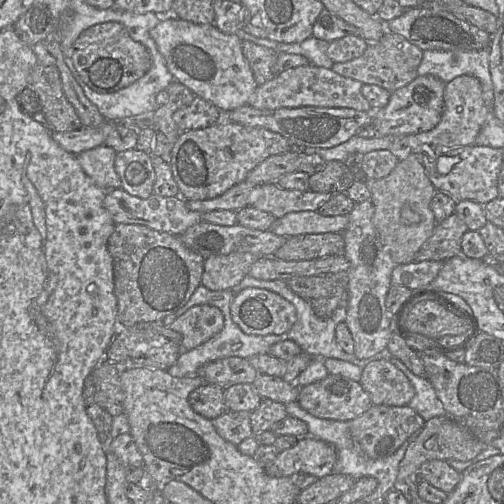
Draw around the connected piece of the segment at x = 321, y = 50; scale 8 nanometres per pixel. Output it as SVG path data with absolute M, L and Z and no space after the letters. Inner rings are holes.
M239 29L236 34L242 41L247 40L258 45L271 48L279 53L294 53L306 57L310 64L332 69L333 62L327 55L327 48L330 42L311 36L300 43L282 43L270 39L263 39L253 36Z

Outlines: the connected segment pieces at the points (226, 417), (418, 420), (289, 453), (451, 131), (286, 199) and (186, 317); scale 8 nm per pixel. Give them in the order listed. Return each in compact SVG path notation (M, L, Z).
M226 410L212 422L220 436L236 446L253 436L249 412Z
M372 405L365 413L349 421L349 429L356 446L367 458L380 459L394 454L406 440L414 437L422 429L425 422L426 421L409 405Z
M305 436L299 438L293 447L279 453L272 462L264 466L264 470L267 475L272 477L292 477L298 473L305 473L322 478L333 473L336 460L337 451L332 444L311 436Z
M461 75L445 84L444 106L438 124L431 130L416 134L393 137L402 146L409 147L412 153L422 153L434 150L435 147L459 147L473 145L475 140L490 116L490 110L482 97L480 81L470 75Z
M276 183L256 185L252 190L248 206L272 214L276 219L290 212L317 211L333 194L311 190L287 190Z
M203 304L188 309L168 327L181 335L182 351L189 351L216 336L223 326L224 315L221 310Z

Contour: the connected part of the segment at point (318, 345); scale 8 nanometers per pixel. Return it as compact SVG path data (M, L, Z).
M248 274L243 278L243 280L236 287L233 288L233 290L235 292L239 292L248 287L263 288L271 292L275 292L295 306L296 311L297 311L297 319L294 325L286 333L279 334L279 335L272 334L273 337L275 336L280 337L280 341L284 341L284 340L294 341L301 347L303 352L313 357L313 359L321 359L321 360L325 360L328 358L339 359L339 360L343 360L343 361L347 361L347 362L360 365L362 369L365 366L365 362L368 362L368 361L361 361L357 359L355 355L347 353L340 347L340 345L338 344L336 340L336 335L335 335L337 317L336 318L321 318L317 316L312 308L311 302L302 298L301 296L296 294L294 291L292 291L287 285L286 281L284 280L259 280L259 279L251 277Z

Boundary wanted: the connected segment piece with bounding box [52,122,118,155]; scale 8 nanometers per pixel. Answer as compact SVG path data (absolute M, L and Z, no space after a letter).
M106 122L100 127L81 127L71 132L52 132L54 141L64 150L74 155L104 145L105 138L115 124Z

